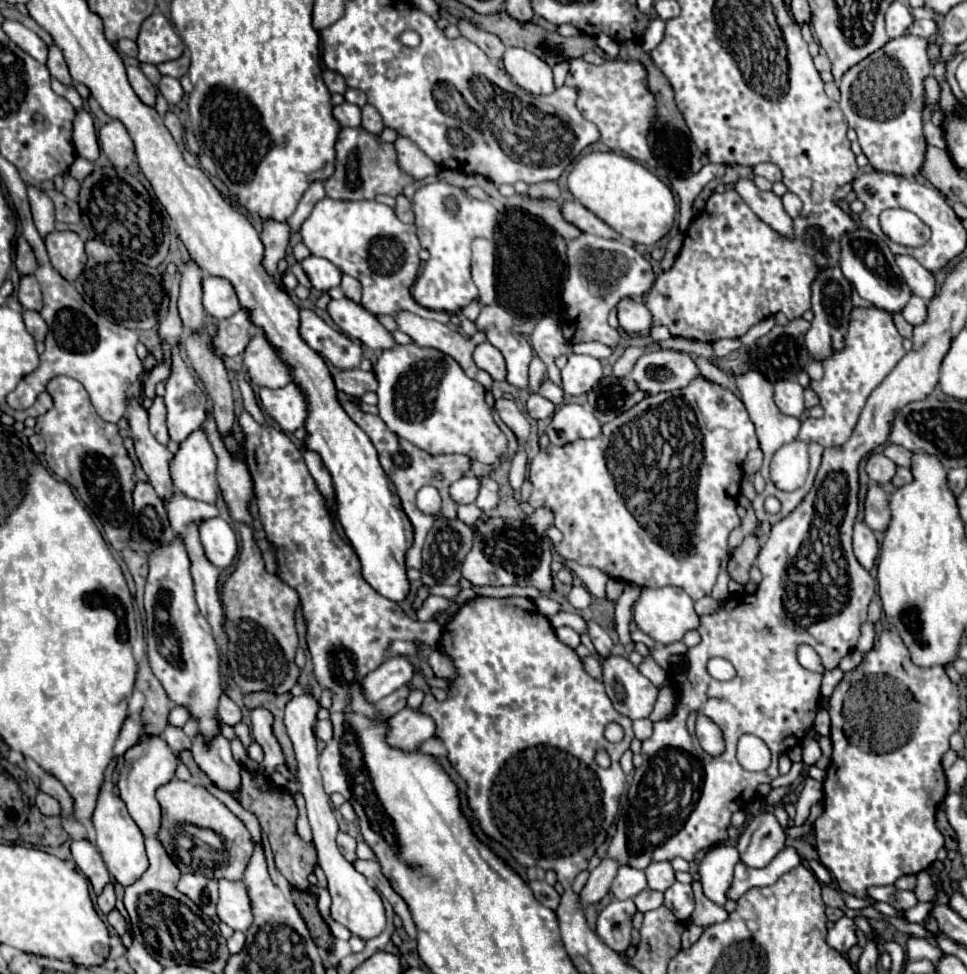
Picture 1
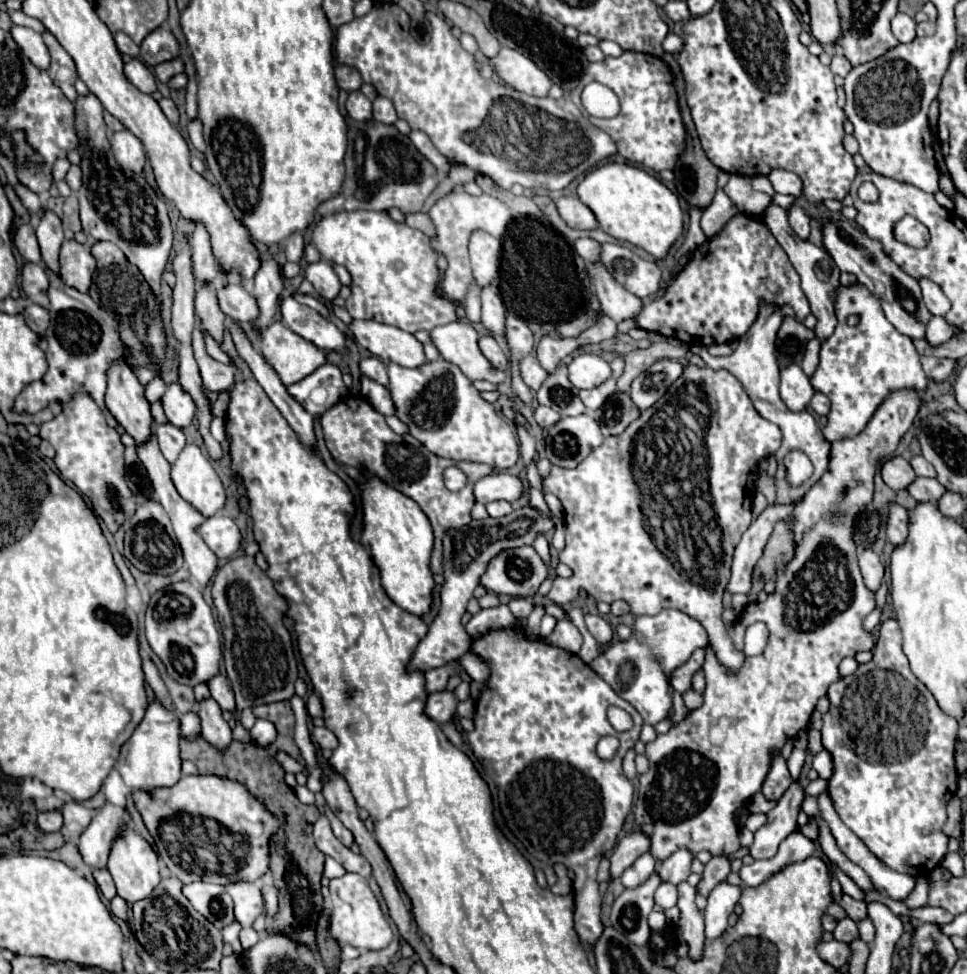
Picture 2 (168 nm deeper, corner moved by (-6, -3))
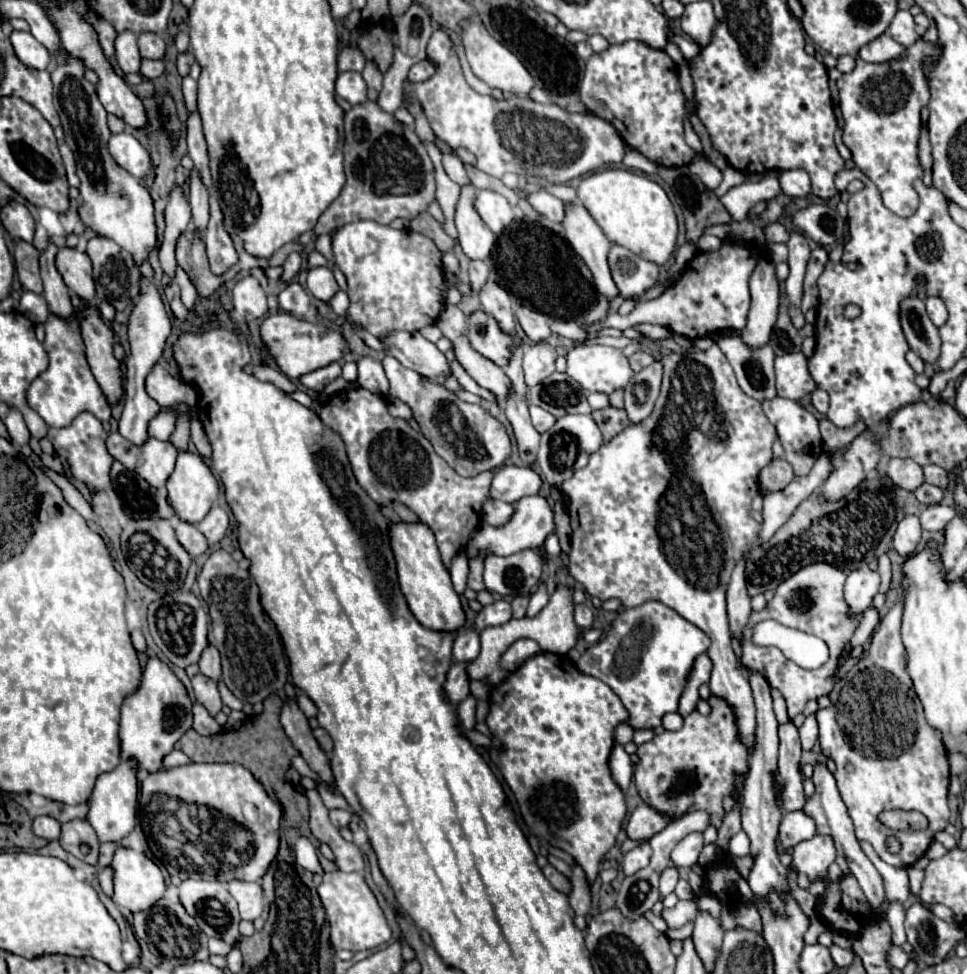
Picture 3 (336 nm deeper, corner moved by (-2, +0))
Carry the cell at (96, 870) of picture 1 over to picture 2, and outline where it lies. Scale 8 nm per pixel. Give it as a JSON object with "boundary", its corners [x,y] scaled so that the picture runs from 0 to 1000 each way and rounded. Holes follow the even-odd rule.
{"boundary":[[[110,824],[95,841],[91,851],[81,861],[81,876],[85,884],[95,892],[108,892],[114,876],[114,868],[122,857],[124,845],[130,843],[130,835],[124,829]]]}

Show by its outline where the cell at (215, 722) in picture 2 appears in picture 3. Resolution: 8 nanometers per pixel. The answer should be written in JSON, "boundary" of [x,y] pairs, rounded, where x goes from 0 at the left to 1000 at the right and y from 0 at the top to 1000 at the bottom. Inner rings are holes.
{"boundary":[[[205,690],[203,694],[199,694],[199,706],[201,706],[203,719],[207,723],[211,723],[219,735],[223,735],[230,727],[230,719],[228,719],[228,710],[223,706],[223,700]]]}

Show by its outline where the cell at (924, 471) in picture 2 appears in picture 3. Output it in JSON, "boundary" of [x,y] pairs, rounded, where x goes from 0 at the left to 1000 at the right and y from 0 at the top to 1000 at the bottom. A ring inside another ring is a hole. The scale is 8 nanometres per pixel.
{"boundary":[[[958,478],[956,480],[956,489],[958,489],[958,495],[960,497],[966,497],[966,499],[970,499],[970,501],[980,501],[982,499],[982,489],[980,489],[980,485],[976,483],[976,480],[972,480],[972,478]]]}

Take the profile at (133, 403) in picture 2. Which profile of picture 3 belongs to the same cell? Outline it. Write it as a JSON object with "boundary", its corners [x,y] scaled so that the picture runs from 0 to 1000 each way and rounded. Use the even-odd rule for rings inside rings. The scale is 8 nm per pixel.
{"boundary":[[[79,302],[74,304],[74,314],[81,318],[83,335],[85,335],[85,349],[89,355],[89,370],[93,374],[93,380],[103,394],[105,402],[110,405],[112,413],[118,415],[126,407],[124,396],[124,372],[116,363],[118,343],[103,326],[103,320],[99,314],[87,312],[85,306]]]}

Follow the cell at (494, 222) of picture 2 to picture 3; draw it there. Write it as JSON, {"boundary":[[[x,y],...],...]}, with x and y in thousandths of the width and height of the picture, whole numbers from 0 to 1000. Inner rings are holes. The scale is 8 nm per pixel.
{"boundary":[[[494,195],[490,211],[511,240],[517,240],[532,226],[532,214],[521,201],[509,195]]]}

